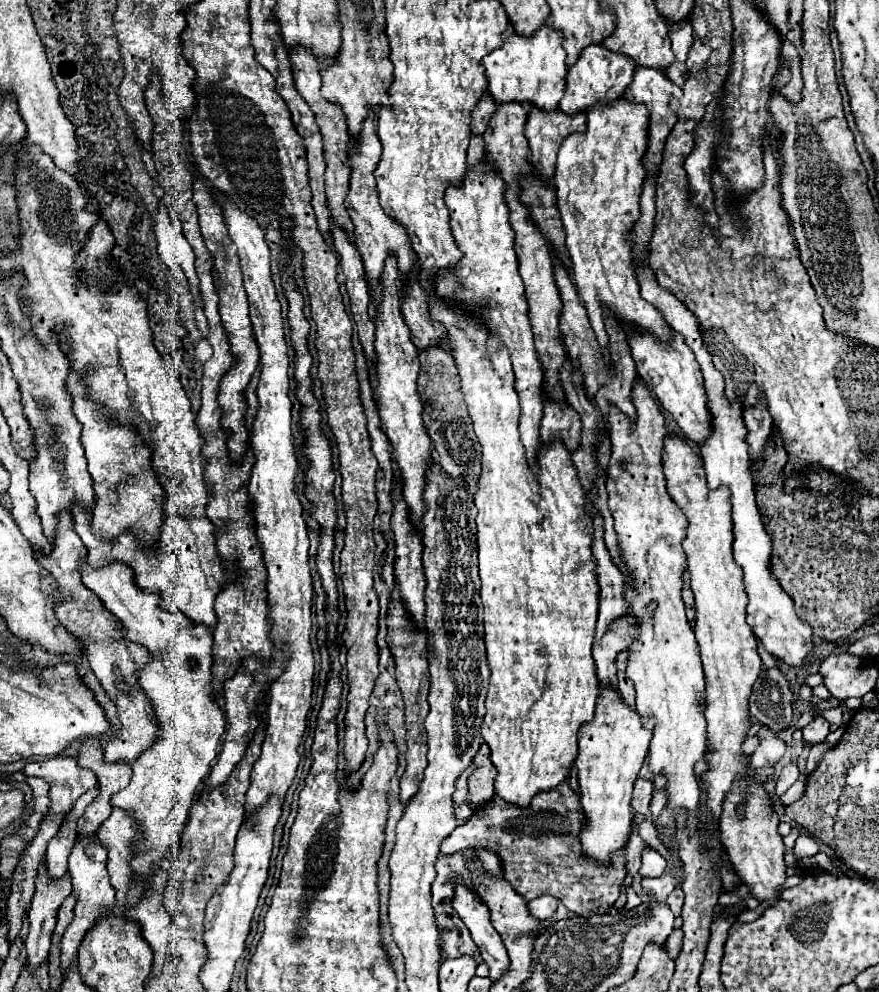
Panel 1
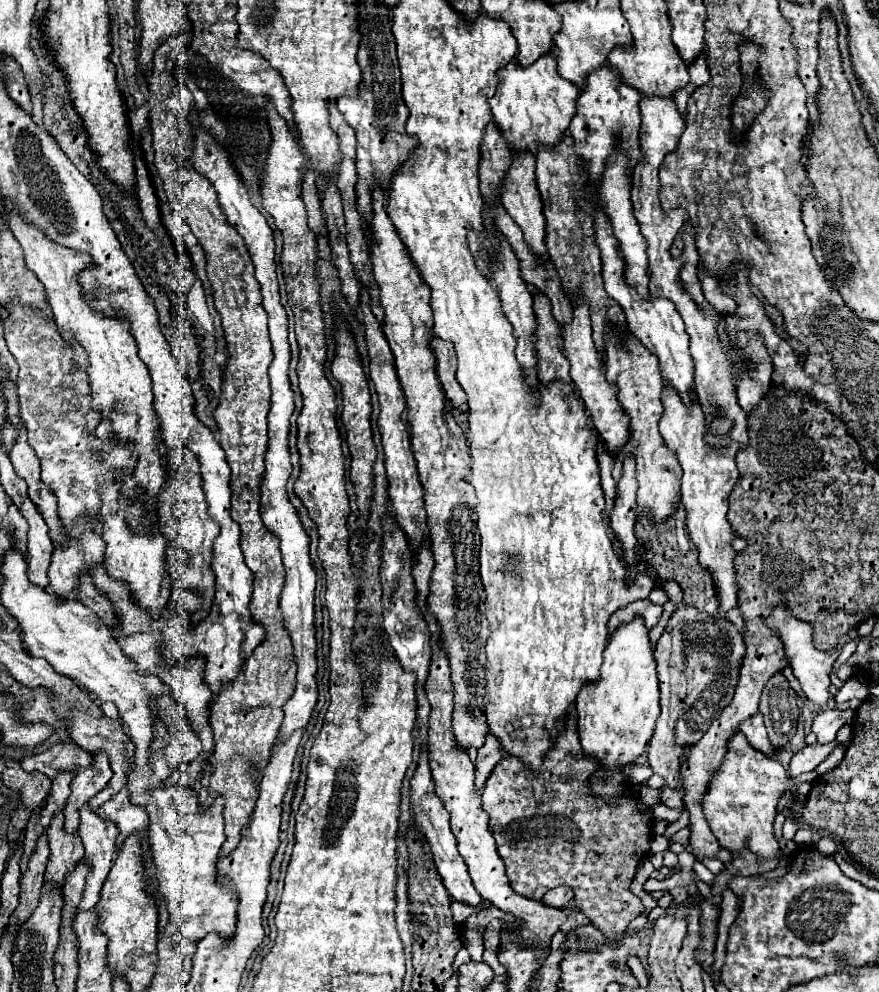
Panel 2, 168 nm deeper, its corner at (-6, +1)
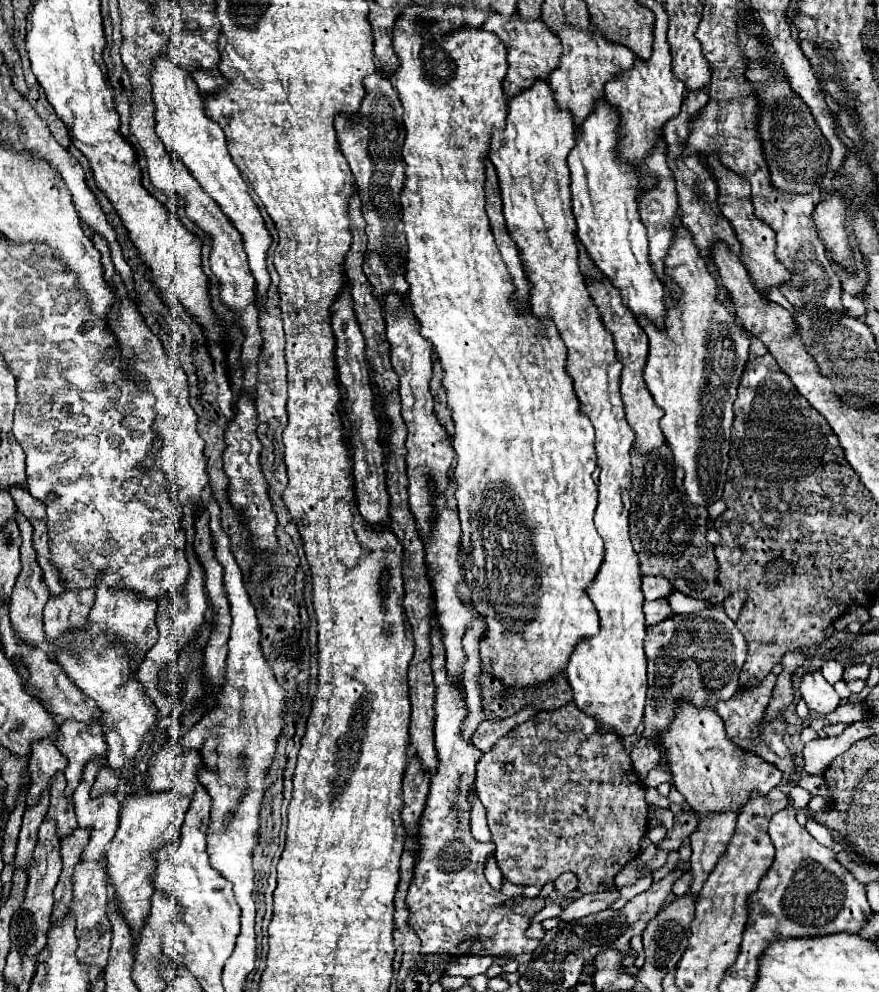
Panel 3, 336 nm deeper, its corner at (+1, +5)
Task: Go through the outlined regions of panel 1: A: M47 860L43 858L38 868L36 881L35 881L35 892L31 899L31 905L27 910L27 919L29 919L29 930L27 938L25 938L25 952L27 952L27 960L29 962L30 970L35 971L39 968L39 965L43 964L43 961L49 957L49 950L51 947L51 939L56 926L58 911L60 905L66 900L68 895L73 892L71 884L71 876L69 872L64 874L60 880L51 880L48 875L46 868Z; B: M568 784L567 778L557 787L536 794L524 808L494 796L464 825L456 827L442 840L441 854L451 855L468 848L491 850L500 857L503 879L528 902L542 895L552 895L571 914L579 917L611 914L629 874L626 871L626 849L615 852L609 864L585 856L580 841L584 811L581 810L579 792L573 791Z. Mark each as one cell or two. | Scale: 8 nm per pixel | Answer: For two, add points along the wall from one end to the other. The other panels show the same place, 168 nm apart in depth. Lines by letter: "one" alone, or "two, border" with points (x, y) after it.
A: one
B: one

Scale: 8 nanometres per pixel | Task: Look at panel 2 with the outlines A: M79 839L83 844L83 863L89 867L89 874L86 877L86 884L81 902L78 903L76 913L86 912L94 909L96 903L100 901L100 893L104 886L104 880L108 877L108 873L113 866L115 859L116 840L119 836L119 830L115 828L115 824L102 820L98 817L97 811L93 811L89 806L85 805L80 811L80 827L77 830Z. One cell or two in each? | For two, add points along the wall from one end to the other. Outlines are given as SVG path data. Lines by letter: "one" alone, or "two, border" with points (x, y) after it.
A: one

